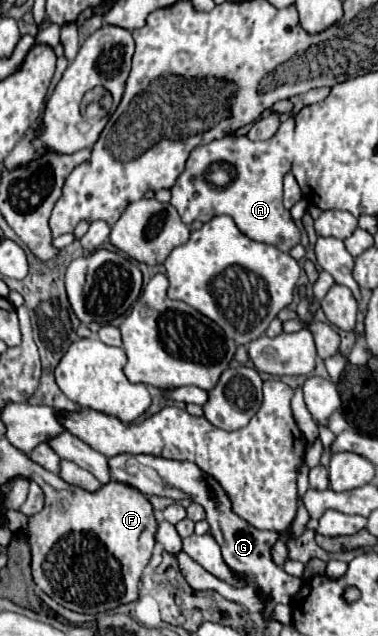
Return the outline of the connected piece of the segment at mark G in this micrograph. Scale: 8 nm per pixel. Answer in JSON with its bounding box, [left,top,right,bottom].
[109,455,303,619]

